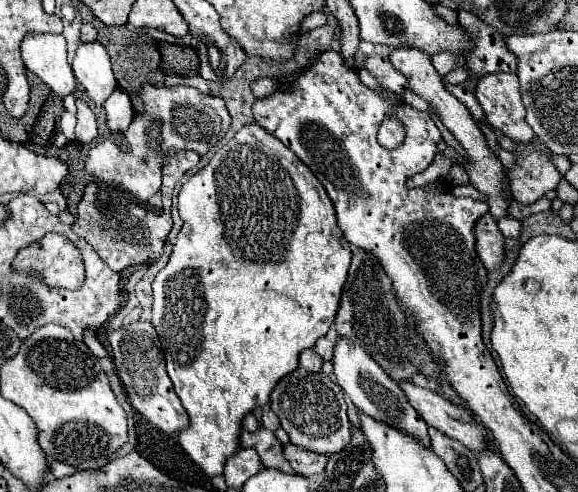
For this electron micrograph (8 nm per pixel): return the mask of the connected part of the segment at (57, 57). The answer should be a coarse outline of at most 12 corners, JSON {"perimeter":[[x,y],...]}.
{"perimeter":[[29,33],[25,67],[55,95],[77,91],[65,37]]}

